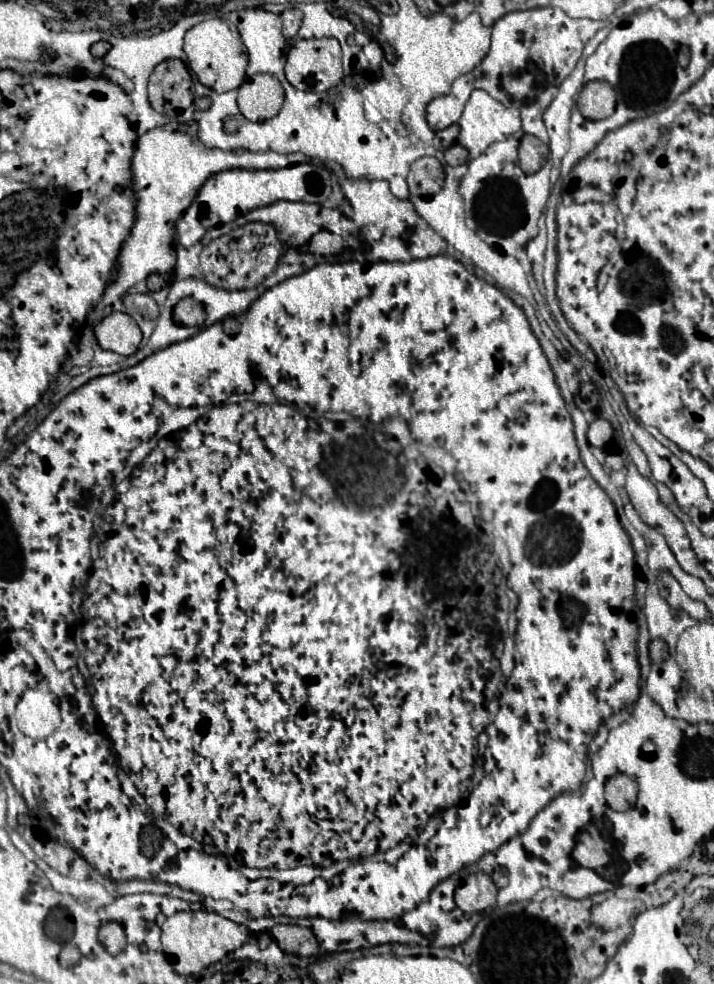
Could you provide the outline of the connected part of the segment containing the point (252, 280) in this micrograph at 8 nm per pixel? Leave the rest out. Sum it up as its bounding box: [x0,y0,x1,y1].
[199,223,283,289]

